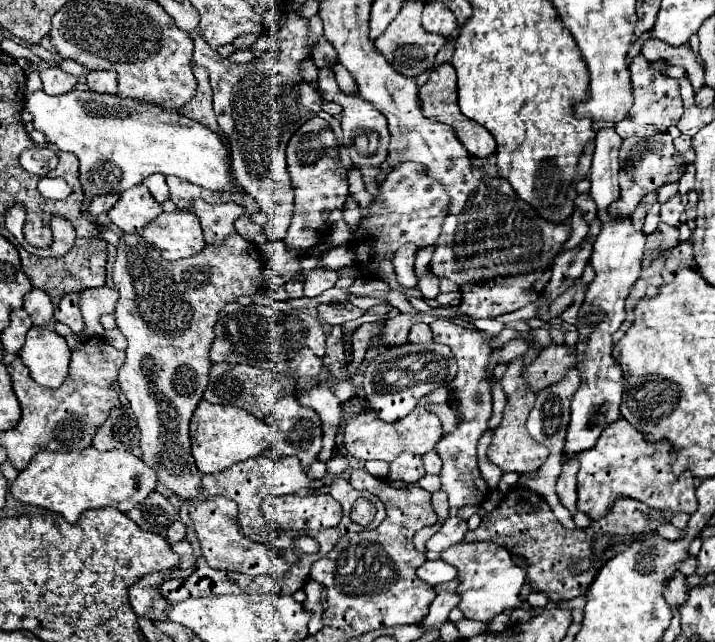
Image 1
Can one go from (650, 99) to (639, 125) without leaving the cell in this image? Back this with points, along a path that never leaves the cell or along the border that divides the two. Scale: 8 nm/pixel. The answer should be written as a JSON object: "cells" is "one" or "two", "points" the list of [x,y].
{"cells":"one","points":[[641,115]]}

